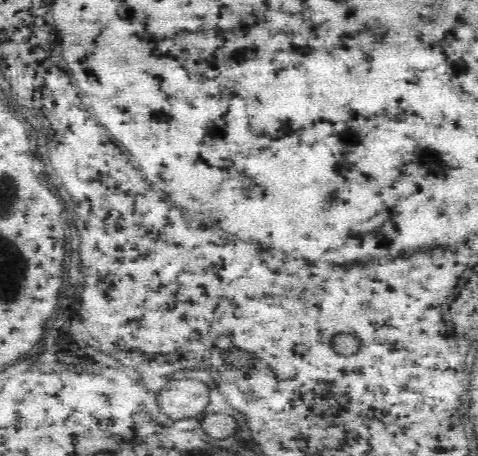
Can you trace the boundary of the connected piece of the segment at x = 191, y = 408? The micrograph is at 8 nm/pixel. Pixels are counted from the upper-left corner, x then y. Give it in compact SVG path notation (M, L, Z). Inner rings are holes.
M172 380L158 394L158 402L164 414L172 420L204 415L210 402L210 388L200 380Z

